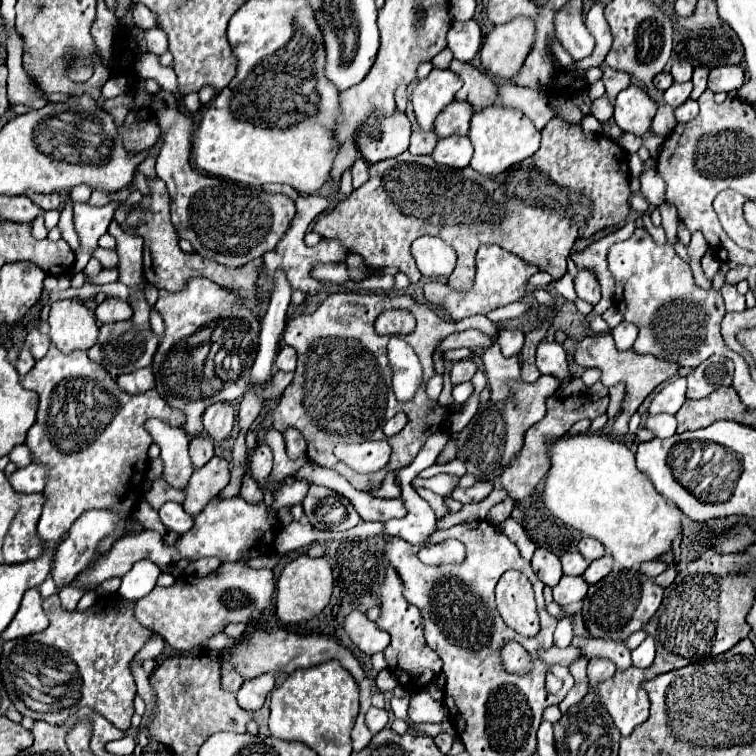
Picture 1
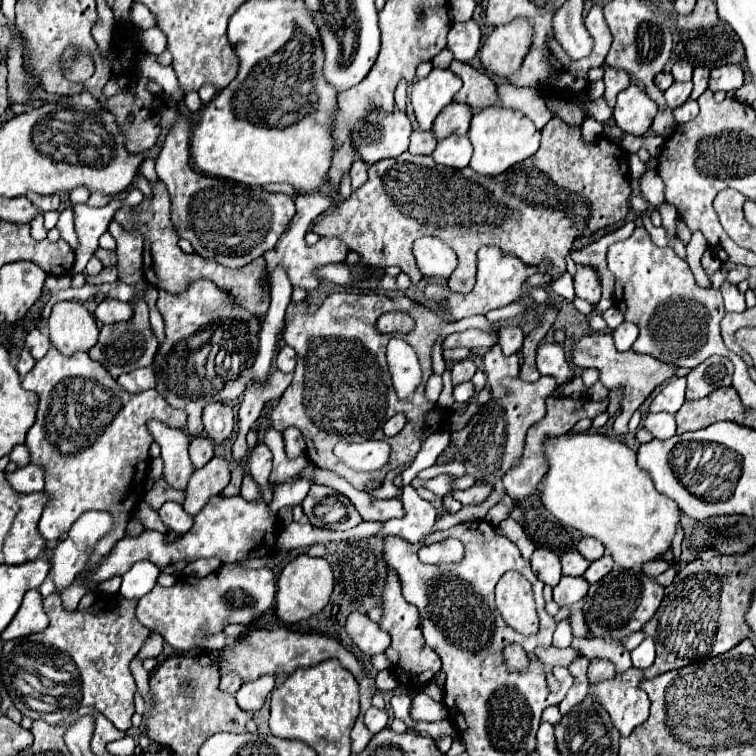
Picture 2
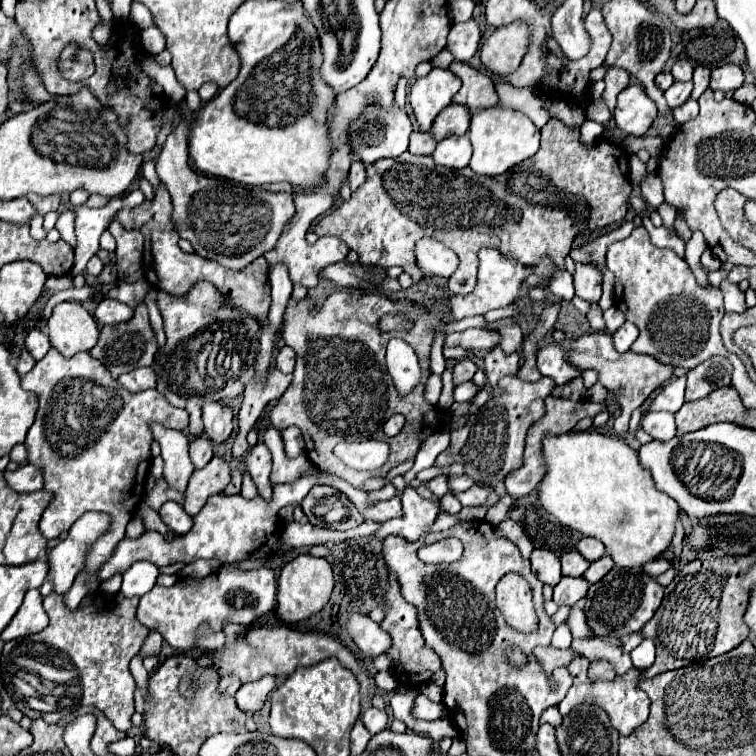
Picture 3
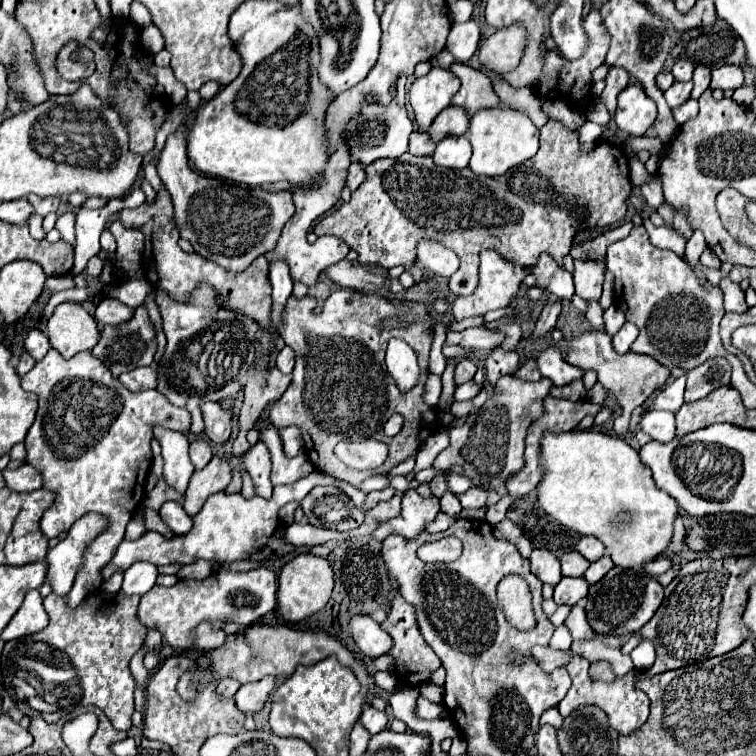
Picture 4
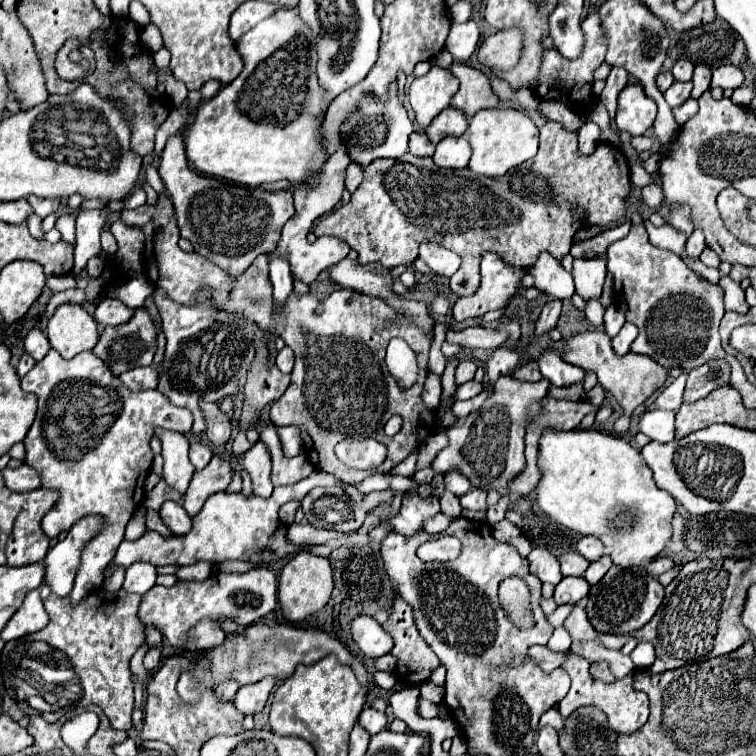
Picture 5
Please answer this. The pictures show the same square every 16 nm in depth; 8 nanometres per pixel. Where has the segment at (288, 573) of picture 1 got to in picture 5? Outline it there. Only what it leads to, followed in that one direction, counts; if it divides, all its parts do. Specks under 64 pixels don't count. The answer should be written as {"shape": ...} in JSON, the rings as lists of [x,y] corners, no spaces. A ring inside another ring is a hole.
{"shape":[[[308,550],[298,552],[280,572],[278,578],[278,602],[280,602],[280,612],[286,620],[290,622],[300,622],[306,616],[318,612],[320,608],[324,608],[324,604],[328,602],[330,594],[332,594],[332,568],[328,558],[316,556]]]}

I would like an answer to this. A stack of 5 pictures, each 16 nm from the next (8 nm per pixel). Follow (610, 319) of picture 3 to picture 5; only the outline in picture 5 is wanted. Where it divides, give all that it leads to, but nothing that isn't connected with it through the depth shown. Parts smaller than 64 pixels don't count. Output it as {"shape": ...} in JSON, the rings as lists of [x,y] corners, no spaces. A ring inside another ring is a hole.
{"shape":[[[608,306],[606,308],[606,314],[604,314],[604,332],[610,338],[614,338],[620,332],[620,328],[622,328],[624,322],[626,322],[624,320],[624,312],[618,306]]]}

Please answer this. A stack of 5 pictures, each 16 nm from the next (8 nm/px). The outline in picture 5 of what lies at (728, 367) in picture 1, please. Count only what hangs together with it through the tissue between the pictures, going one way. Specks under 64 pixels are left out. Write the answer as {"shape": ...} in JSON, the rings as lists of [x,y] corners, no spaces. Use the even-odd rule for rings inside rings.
{"shape":[[[712,360],[688,372],[688,382],[682,396],[684,404],[692,404],[708,396],[712,390],[728,384],[728,378],[730,378],[730,366],[724,360]]]}

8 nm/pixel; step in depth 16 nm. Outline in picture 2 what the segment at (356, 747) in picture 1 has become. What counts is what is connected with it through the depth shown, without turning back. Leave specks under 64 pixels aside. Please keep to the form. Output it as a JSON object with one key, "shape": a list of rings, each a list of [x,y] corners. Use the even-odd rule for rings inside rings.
{"shape":[[[358,716],[354,730],[352,730],[352,754],[360,754],[368,746],[370,738],[372,738],[372,734],[368,732],[368,728],[364,728],[362,716]]]}

